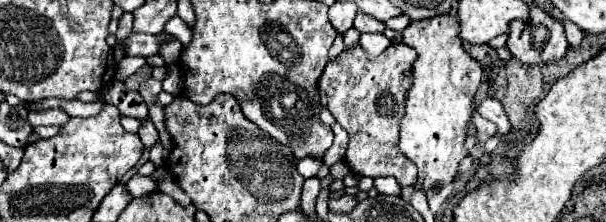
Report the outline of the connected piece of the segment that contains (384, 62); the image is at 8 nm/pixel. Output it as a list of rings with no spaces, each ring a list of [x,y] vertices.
[[[391,44],[383,56],[367,56],[367,52],[357,46],[343,50],[333,64],[327,64],[319,78],[319,90],[329,98],[329,112],[349,134],[345,164],[359,176],[393,176],[399,186],[415,186],[417,182],[415,164],[403,158],[397,146],[399,122],[405,114],[405,94],[411,88],[415,58],[417,52],[407,44]]]

